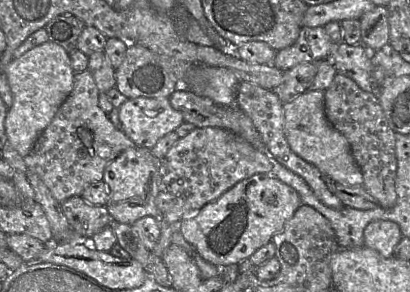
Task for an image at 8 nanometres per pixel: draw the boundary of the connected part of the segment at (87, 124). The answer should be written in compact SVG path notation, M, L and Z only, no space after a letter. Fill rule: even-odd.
M89 70L75 73L74 85L71 93L59 107L50 124L38 137L31 152L23 157L28 169L40 177L53 197L60 203L63 203L70 197L81 196L84 189L89 184L103 181L105 167L123 151L128 148L142 148L138 147L129 139L120 127L114 126L108 114L99 106L99 94L100 90ZM79 128L87 128L92 132L93 142L91 147L85 146L80 139L78 132Z

